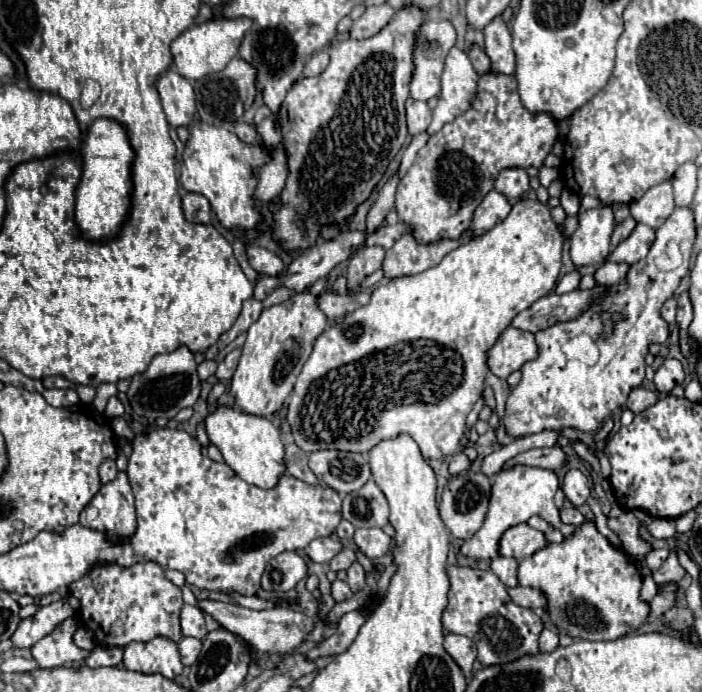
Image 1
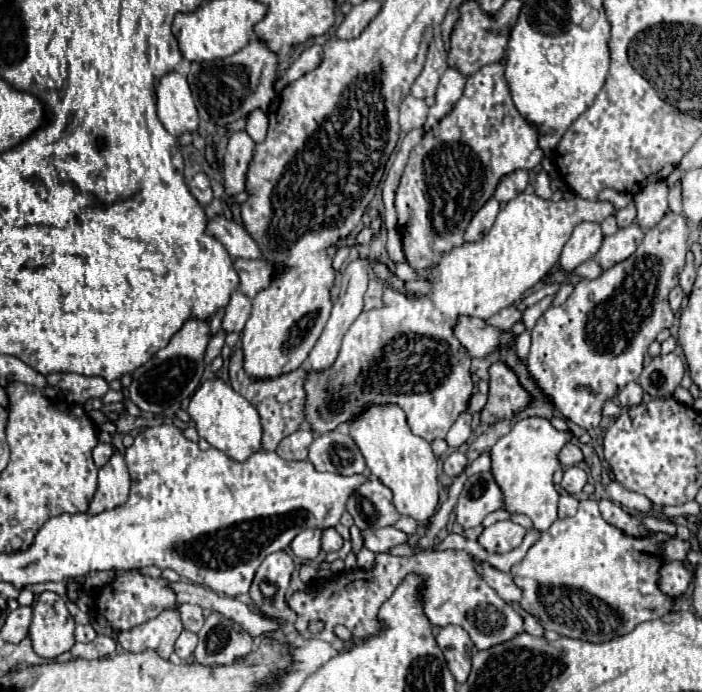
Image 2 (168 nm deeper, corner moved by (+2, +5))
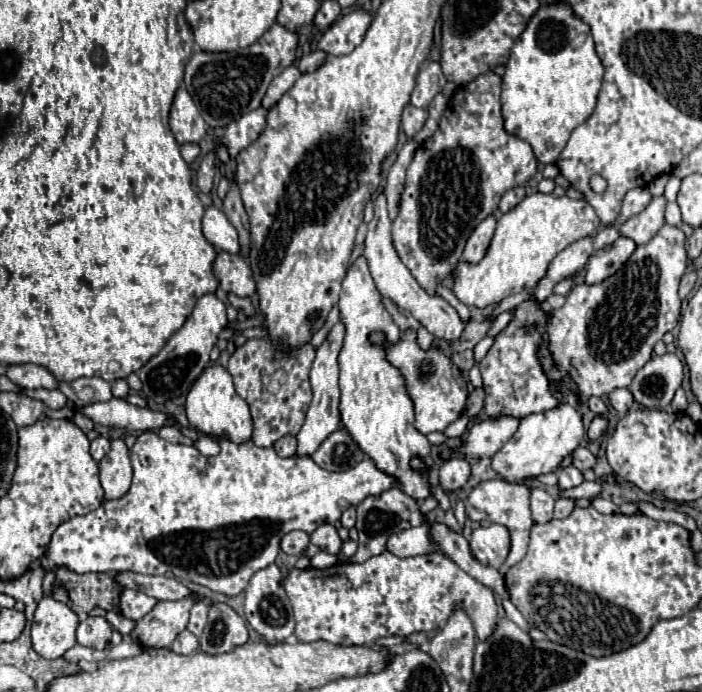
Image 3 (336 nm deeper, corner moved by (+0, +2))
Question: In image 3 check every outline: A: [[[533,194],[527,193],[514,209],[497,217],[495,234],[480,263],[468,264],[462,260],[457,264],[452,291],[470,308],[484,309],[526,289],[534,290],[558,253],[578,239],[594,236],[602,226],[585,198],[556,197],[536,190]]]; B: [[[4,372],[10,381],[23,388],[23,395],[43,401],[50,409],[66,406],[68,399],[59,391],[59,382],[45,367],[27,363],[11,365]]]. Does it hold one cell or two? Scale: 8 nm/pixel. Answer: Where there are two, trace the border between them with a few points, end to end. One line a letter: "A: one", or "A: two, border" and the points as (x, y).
A: one
B: two, border (57, 388), (40, 388), (23, 389)

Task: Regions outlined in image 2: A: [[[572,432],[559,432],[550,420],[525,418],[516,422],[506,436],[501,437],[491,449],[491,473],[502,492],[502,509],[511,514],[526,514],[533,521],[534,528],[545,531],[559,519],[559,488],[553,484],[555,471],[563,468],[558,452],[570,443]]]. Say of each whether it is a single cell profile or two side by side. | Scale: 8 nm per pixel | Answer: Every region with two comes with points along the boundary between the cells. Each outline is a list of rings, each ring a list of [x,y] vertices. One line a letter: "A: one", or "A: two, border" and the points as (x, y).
A: one

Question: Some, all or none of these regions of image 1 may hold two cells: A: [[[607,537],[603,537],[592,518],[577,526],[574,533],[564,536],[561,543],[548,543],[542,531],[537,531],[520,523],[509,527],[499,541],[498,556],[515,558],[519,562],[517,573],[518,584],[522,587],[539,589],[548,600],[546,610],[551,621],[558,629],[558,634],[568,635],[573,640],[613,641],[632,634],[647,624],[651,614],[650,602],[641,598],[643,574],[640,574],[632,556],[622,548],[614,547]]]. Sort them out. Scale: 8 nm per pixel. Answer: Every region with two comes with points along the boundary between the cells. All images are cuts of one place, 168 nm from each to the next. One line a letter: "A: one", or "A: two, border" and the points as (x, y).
A: two, border (546, 545), (529, 556), (524, 556), (518, 560)

